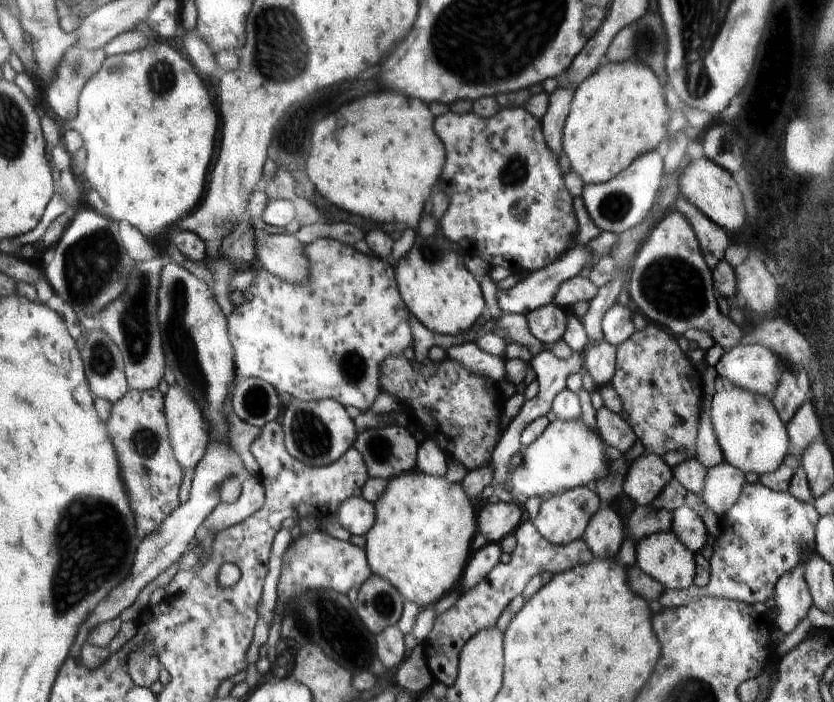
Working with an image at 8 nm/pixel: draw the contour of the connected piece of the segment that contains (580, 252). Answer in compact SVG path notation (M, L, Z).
M576 245L573 249L570 249L570 252L562 255L560 259L556 259L548 266L520 276L514 287L507 290L497 289L495 296L499 307L504 313L526 315L538 307L554 302L554 296L557 294L561 284L578 275L582 268L589 266L590 259L592 259L592 253L585 246Z

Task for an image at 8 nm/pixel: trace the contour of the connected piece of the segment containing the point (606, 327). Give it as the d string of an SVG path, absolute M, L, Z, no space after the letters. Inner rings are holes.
M618 303L607 310L601 320L601 329L604 338L614 346L622 344L633 335L633 315L629 305L623 306Z

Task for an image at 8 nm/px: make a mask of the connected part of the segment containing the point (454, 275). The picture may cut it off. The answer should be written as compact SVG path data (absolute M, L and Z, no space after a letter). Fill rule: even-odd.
M418 232L411 249L394 263L397 284L410 312L432 332L454 336L472 329L480 314L484 312L484 296L476 278L466 270L460 254L455 250L440 250L438 266L436 256L424 256L420 252L422 236Z

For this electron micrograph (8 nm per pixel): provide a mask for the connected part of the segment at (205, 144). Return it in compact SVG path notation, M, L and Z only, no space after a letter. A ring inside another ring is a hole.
M155 39L143 51L132 54L110 55L102 67L102 70L86 85L81 94L81 110L76 120L66 120L62 122L62 135L64 136L70 129L79 130L85 140L87 149L87 160L79 169L81 180L86 181L91 187L90 192L98 192L101 198L110 206L111 217L119 223L127 220L130 224L138 226L147 237L158 236L166 228L178 225L178 222L188 217L188 214L194 214L203 203L205 195L210 185L212 176L212 160L216 152L216 132L220 128L220 116L214 106L214 100L210 96L210 90L198 70L194 68L195 64L191 59L188 60L178 48L174 48L168 40Z

